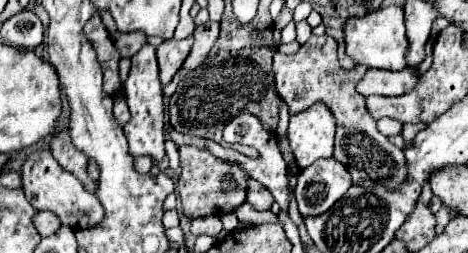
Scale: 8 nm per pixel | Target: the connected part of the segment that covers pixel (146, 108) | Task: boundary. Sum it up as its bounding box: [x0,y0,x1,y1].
[124,44,166,160]

